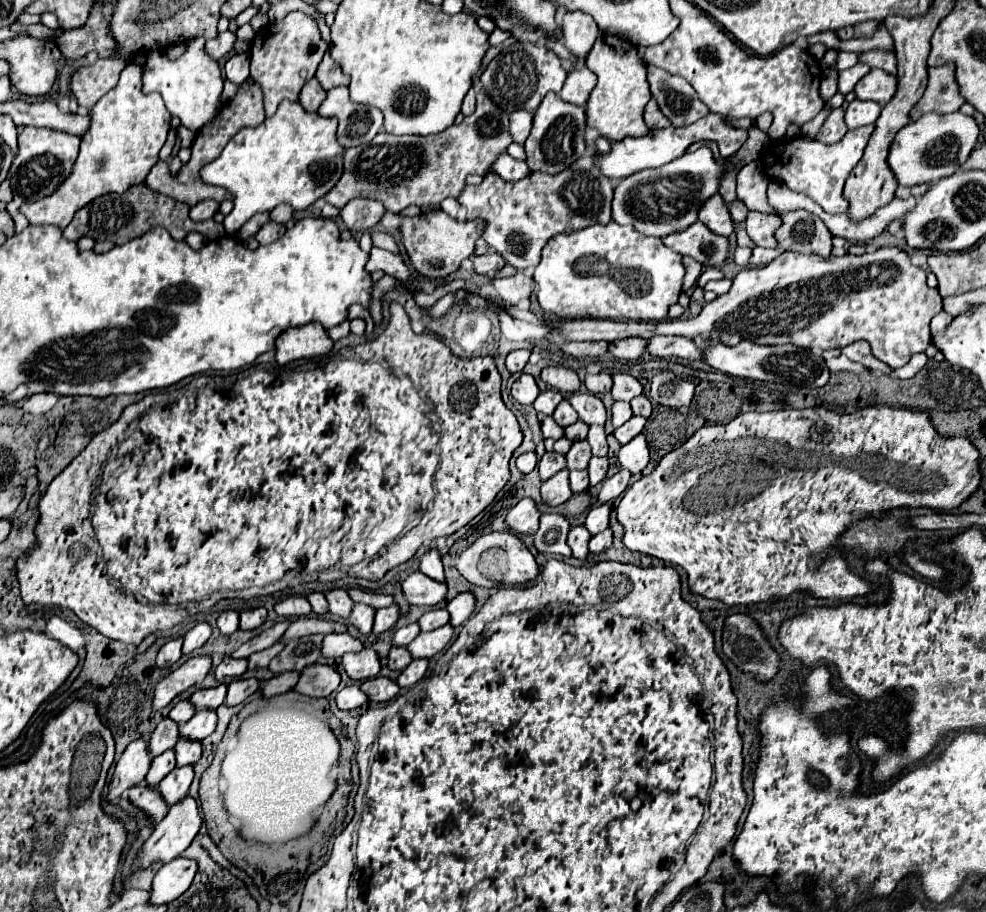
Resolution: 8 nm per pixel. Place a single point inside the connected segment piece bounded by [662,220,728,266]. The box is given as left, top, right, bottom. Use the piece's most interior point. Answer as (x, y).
(709, 249)

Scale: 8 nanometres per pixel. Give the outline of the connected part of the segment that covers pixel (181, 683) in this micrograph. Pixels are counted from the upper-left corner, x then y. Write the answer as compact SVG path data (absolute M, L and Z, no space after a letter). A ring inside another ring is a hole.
M198 656L198 658L190 658L180 668L176 668L170 676L162 678L154 688L154 700L152 700L154 712L166 708L176 696L186 692L194 684L202 682L210 666L212 666L212 660L208 656Z

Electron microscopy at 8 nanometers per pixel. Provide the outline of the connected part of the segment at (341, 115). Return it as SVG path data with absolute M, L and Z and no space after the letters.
M346 86L328 90L318 114L338 118L338 142L344 148L368 144L382 128L382 112L378 112L378 108L352 102Z

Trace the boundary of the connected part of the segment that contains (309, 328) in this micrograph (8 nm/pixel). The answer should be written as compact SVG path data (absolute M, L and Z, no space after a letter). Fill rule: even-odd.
M310 322L298 328L286 328L276 338L276 362L288 364L298 358L312 358L328 354L332 350L332 340L318 322Z

